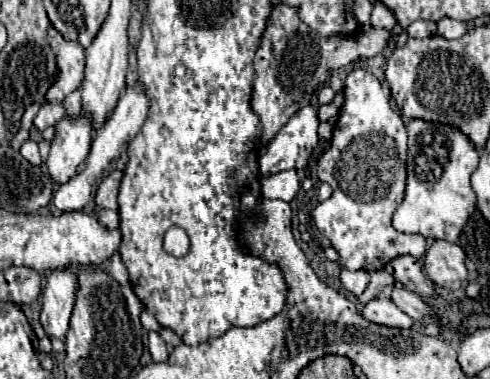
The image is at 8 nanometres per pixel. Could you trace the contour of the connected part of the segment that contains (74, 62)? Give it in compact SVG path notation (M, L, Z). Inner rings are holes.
M48 28L48 44L54 48L58 60L58 80L46 92L44 102L64 102L64 98L74 92L84 78L84 48L78 42L66 40L56 28Z

